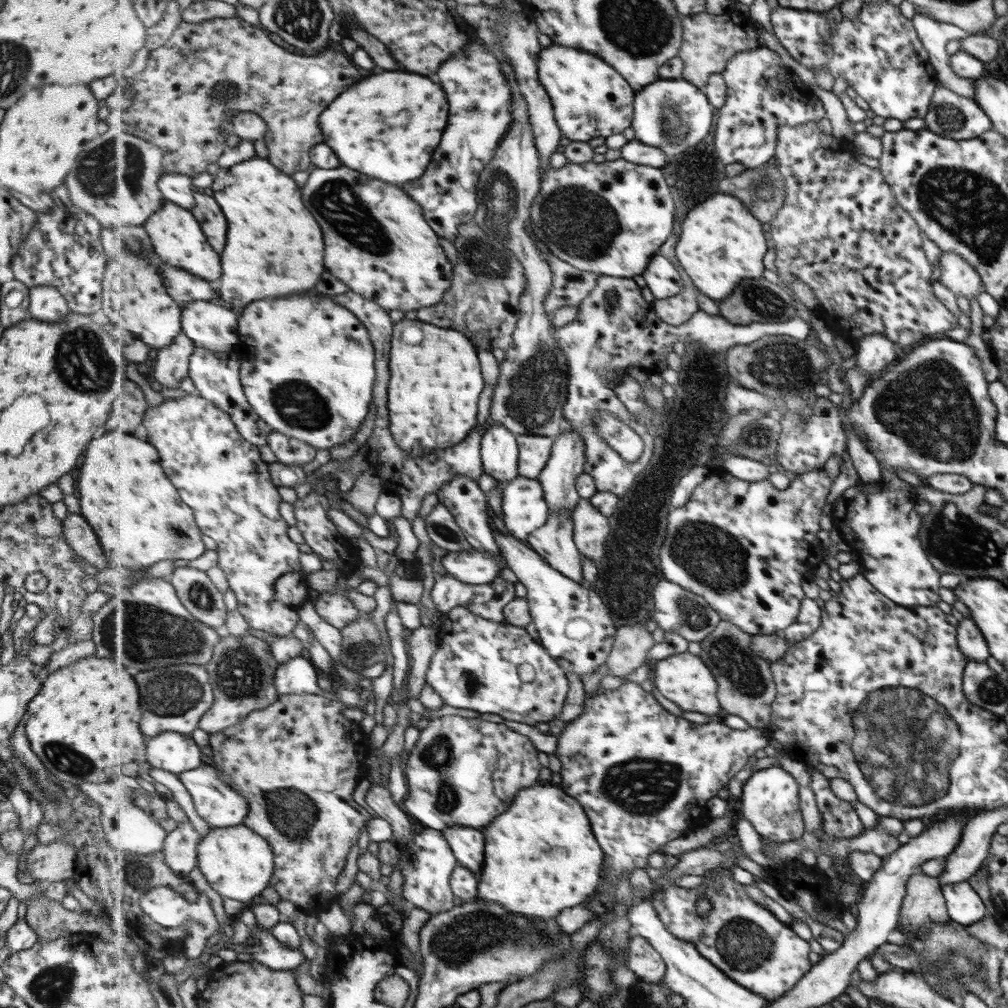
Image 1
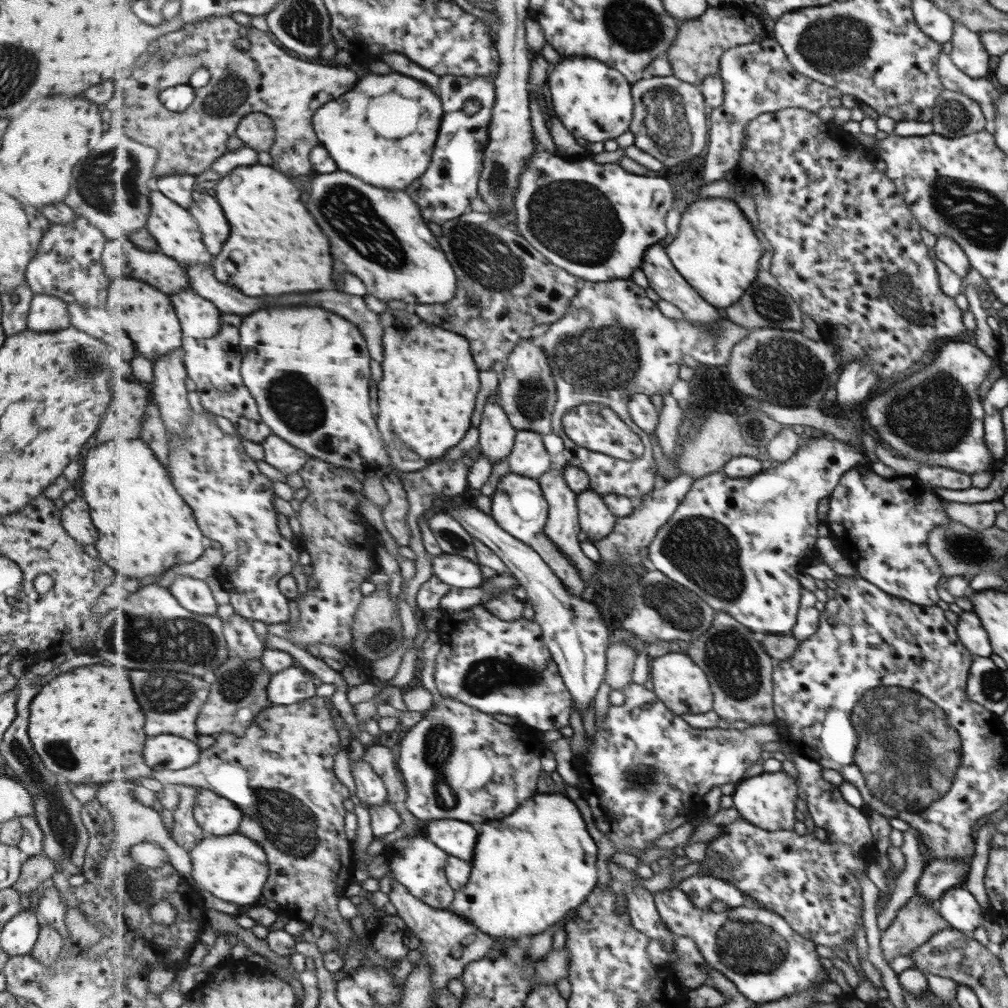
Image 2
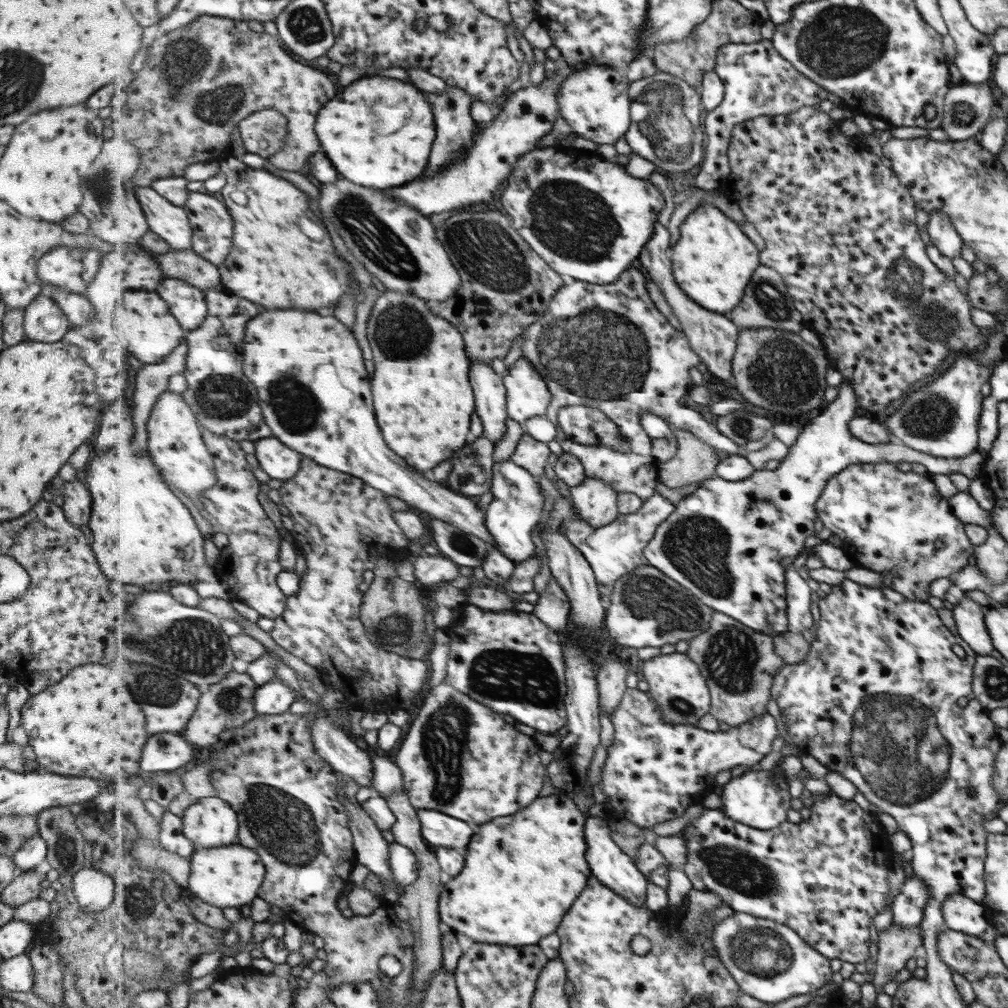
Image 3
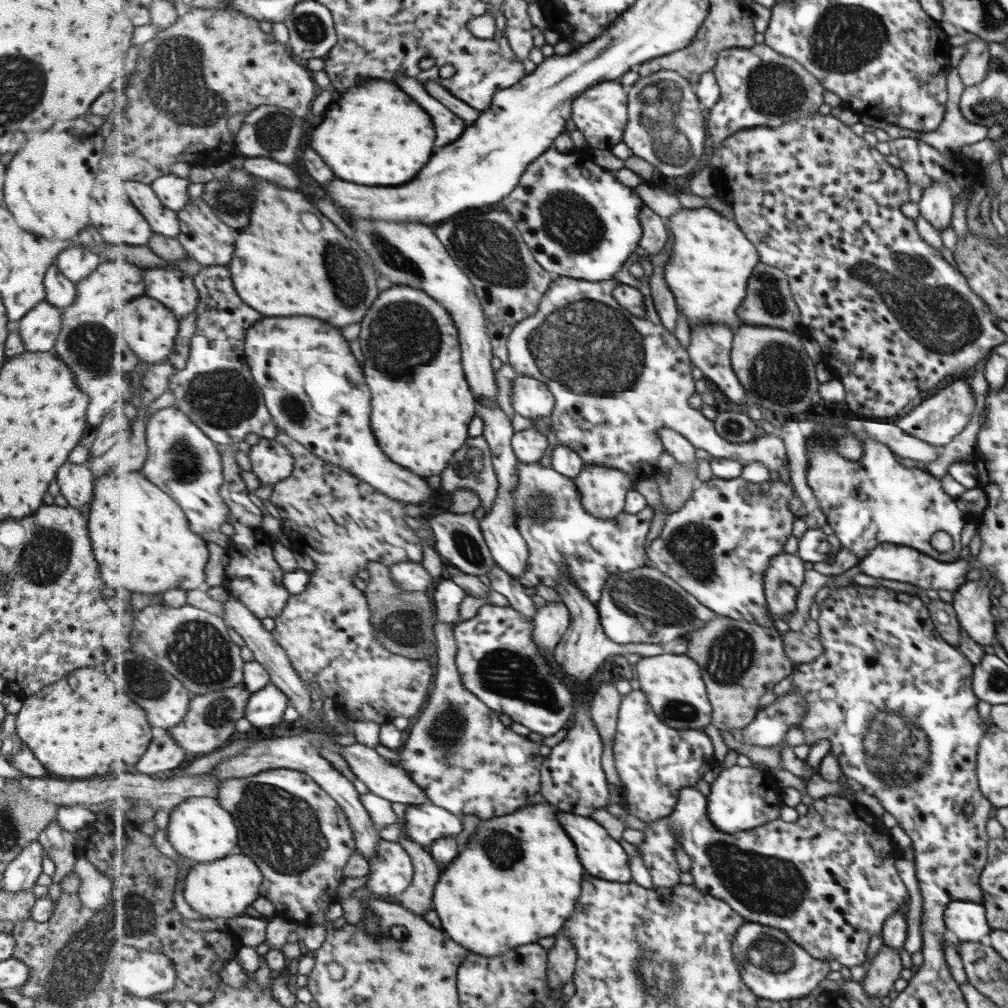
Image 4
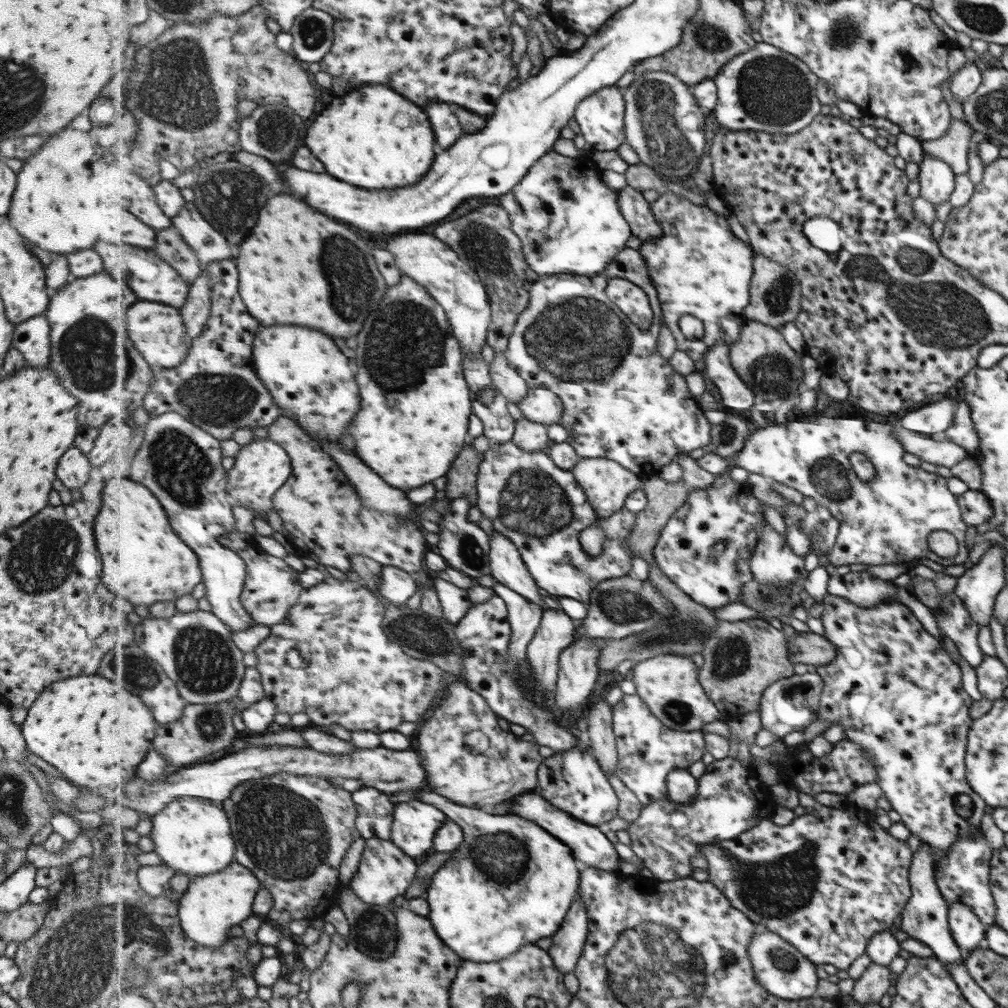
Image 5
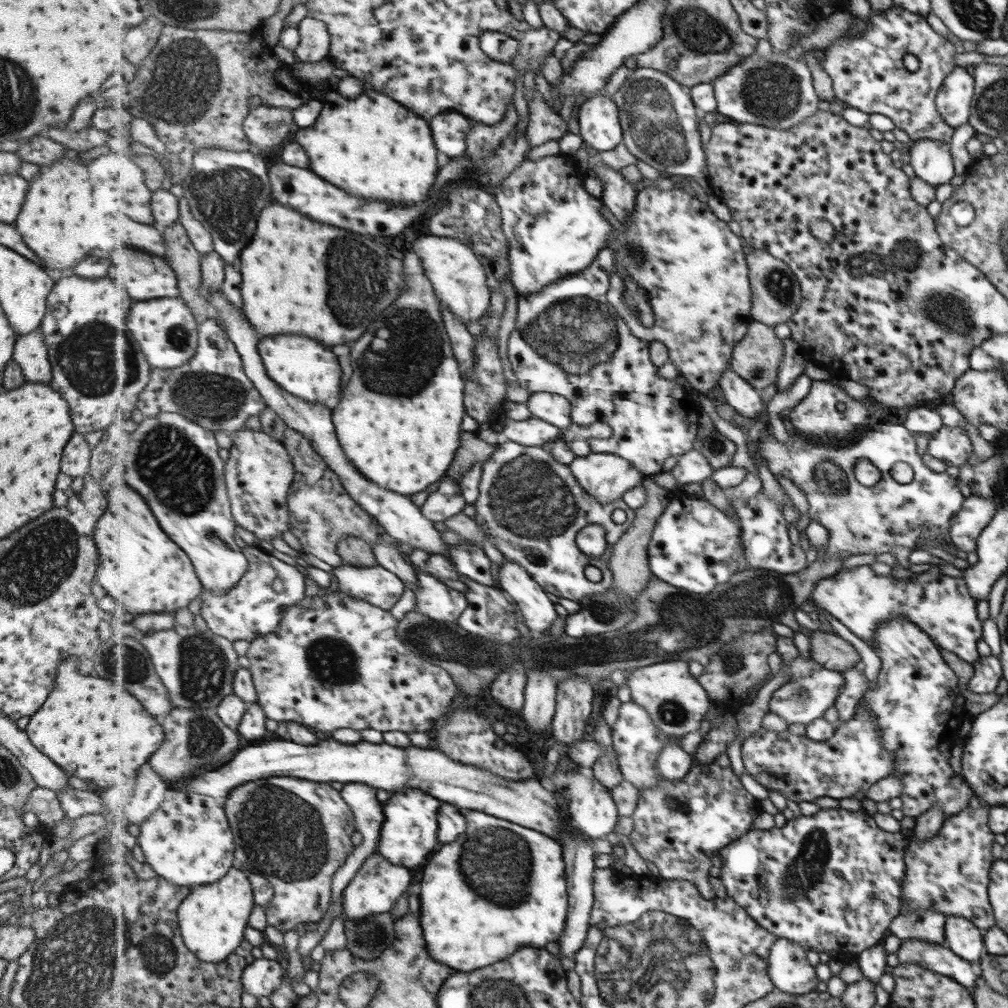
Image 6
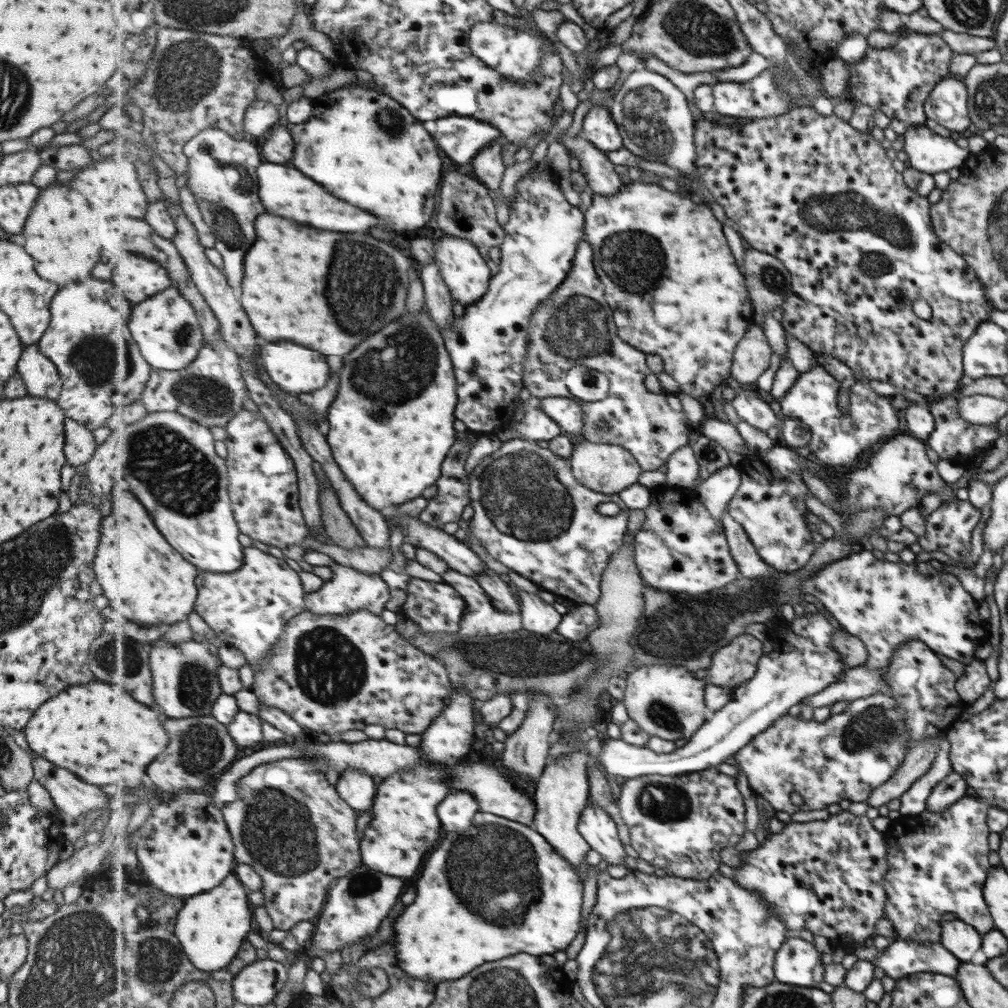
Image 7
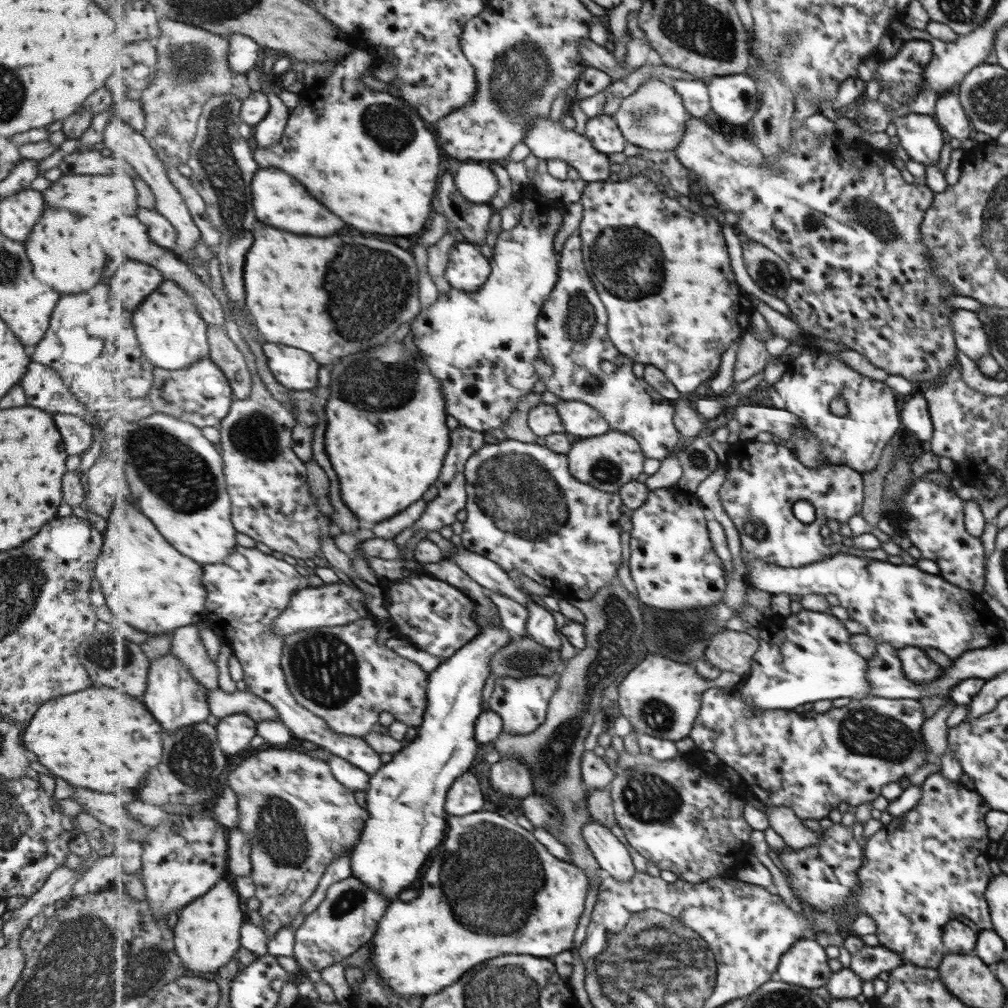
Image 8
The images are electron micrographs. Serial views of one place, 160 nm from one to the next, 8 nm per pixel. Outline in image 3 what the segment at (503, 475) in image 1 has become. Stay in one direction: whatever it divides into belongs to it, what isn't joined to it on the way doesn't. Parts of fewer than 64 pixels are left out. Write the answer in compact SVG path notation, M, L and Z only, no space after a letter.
M472 360L471 384L475 391L476 413L484 425L484 436L497 443L508 431L507 387L504 374L496 374L491 365Z

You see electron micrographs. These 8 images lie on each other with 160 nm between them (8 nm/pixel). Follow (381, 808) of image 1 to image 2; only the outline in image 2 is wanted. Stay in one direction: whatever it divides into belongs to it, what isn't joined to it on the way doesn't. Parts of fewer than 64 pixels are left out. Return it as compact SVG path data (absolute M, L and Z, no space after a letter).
M361 758L357 762L351 761L350 765L357 788L356 796L368 807L385 805L389 792L381 776L373 770L373 764Z

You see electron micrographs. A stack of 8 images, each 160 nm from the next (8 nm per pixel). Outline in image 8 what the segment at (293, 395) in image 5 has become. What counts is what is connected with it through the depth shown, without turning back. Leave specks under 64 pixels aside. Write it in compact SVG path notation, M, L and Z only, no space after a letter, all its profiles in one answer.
M268 342L263 348L268 357L268 366L281 385L290 390L317 388L321 365L309 352Z

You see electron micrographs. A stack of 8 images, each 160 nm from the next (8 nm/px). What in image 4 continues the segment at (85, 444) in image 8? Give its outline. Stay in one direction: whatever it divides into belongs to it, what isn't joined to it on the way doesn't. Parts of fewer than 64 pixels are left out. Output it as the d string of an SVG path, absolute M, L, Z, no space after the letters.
M90 463L63 464L55 476L59 493L71 508L81 508L92 499L96 466Z

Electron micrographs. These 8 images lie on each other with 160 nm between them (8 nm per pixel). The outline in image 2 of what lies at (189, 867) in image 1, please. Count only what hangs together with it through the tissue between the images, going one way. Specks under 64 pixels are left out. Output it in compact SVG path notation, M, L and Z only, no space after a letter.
M175 785L175 789L179 792L181 803L174 810L175 825L173 829L174 840L192 851L199 843L201 843L208 834L197 824L195 820L194 808L197 804L197 796L201 792L201 788L193 788L186 785Z

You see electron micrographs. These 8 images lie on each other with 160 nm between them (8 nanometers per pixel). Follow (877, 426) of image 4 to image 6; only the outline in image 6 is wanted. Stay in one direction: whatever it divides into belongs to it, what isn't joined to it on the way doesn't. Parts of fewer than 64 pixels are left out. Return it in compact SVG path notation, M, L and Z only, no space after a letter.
M942 427L929 439L926 452L944 462L946 466L960 467L965 462L965 454L972 454L971 442L963 434L963 429Z

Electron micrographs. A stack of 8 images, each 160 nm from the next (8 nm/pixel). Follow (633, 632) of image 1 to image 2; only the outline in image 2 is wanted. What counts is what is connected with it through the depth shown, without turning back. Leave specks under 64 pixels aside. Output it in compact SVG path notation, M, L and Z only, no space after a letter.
M621 641L608 650L606 682L611 688L623 691L633 682L633 668L637 662L637 650Z

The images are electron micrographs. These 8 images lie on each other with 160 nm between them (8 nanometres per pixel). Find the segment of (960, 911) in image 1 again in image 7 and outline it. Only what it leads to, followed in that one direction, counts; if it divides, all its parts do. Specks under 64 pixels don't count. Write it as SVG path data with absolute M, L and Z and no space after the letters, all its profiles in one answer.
M950 918L942 924L941 941L943 948L962 962L970 962L971 956L979 950L979 944L982 944L979 933L957 918Z

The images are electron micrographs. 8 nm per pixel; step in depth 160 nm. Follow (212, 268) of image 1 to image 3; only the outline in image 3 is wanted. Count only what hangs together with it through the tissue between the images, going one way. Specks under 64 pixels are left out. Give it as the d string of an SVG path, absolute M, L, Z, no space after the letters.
M137 187L150 230L168 242L171 250L193 248L194 228L184 207L173 204L153 187Z

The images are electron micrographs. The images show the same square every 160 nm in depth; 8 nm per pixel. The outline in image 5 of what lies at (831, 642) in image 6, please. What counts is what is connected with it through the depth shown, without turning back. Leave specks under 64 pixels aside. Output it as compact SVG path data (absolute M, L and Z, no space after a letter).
M812 631L796 633L789 640L789 659L793 664L823 666L836 657L835 647L823 636Z

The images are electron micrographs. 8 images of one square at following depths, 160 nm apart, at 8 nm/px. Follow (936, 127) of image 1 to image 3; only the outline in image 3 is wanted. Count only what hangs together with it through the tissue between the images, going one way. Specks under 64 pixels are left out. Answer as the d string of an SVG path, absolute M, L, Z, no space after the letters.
M988 83L955 85L945 96L945 112L940 129L949 141L978 136L986 120L991 117L991 105L998 98L998 91Z

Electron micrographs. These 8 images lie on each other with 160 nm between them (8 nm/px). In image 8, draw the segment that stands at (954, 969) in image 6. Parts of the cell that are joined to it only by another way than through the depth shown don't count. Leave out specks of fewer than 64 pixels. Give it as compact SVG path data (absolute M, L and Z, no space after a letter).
M863 945L850 956L847 968L851 969L863 982L876 978L879 972L889 972L904 963L904 960L900 959L896 952L887 947Z

